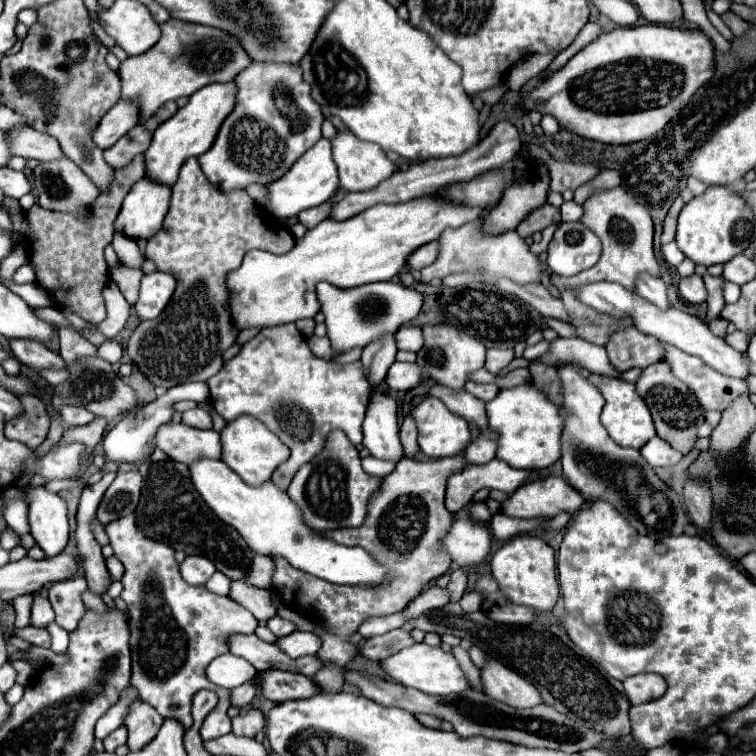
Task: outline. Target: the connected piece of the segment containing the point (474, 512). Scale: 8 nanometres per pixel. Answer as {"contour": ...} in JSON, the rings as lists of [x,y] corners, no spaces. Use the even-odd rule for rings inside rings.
{"contour":[[[472,503],[470,505],[470,511],[468,511],[468,517],[476,523],[488,523],[490,521],[490,511],[486,507],[486,503]]]}

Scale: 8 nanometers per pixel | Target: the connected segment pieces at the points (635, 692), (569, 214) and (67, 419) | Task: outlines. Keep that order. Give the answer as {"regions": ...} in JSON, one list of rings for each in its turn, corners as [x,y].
{"regions":[[[[640,673],[624,679],[624,693],[632,705],[658,699],[666,691],[666,681],[656,673]]],[[[564,201],[560,209],[562,209],[562,221],[578,221],[580,215],[584,213],[582,205],[578,205],[574,201]]],[[[64,405],[64,407],[60,407],[58,413],[60,413],[60,419],[64,423],[68,423],[70,427],[88,425],[94,419],[94,415],[90,411],[86,411],[84,407],[74,407],[74,405]]]]}

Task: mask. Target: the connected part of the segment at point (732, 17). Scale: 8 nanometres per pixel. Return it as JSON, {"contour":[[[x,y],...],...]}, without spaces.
{"contour":[[[726,11],[726,13],[720,15],[720,17],[722,17],[722,21],[730,27],[730,31],[732,31],[736,37],[744,35],[744,31],[748,29],[748,23],[746,23],[742,17],[738,17],[736,13],[732,13],[732,11]]]}

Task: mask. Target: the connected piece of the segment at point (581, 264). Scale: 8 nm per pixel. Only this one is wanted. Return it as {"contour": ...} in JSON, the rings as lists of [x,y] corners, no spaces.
{"contour":[[[562,223],[548,245],[548,267],[562,277],[578,275],[600,257],[600,239],[582,223]]]}

